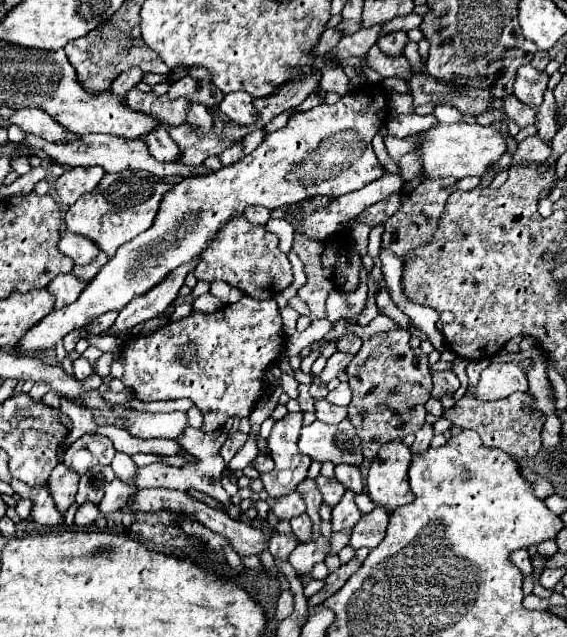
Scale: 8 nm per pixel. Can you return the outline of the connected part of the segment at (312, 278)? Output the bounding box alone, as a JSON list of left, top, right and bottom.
[292,220,354,320]

